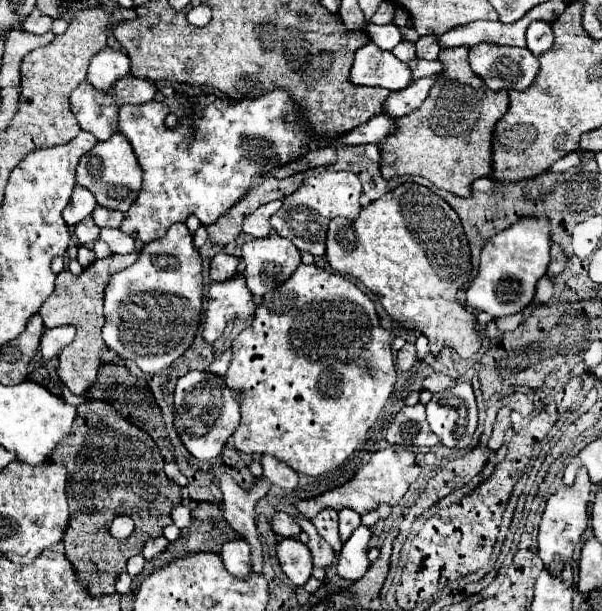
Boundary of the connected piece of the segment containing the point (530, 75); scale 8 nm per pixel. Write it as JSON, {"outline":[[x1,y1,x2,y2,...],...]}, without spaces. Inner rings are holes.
{"outline":[[482,42,470,48,470,68,476,74,480,74,486,86,492,90,502,90,502,88,504,90,526,90,534,82,540,70,540,64,538,64,538,58,528,48,498,46,498,44]]}

